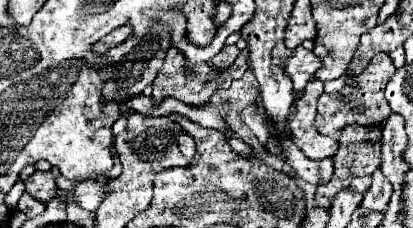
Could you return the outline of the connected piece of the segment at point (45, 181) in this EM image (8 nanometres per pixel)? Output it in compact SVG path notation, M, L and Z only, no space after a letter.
M34 172L24 184L26 184L26 192L44 204L56 196L56 188L58 188L52 172Z

